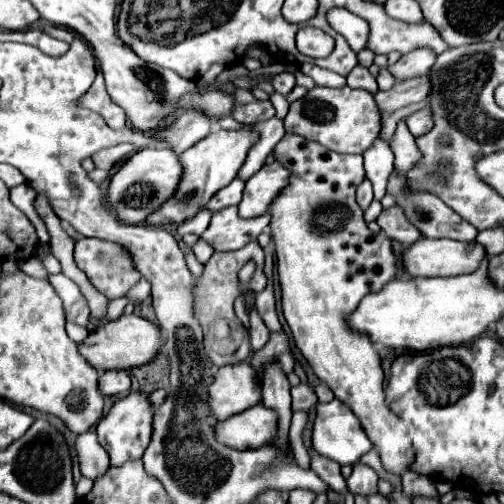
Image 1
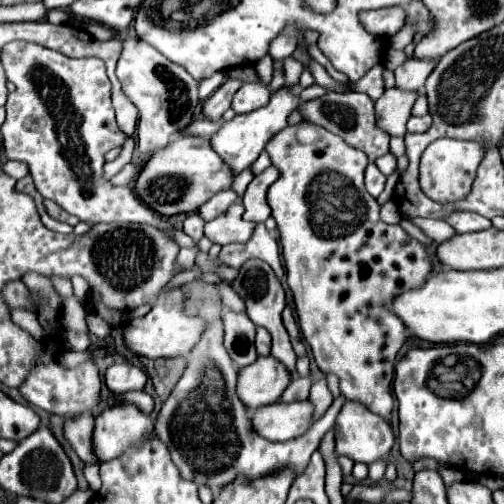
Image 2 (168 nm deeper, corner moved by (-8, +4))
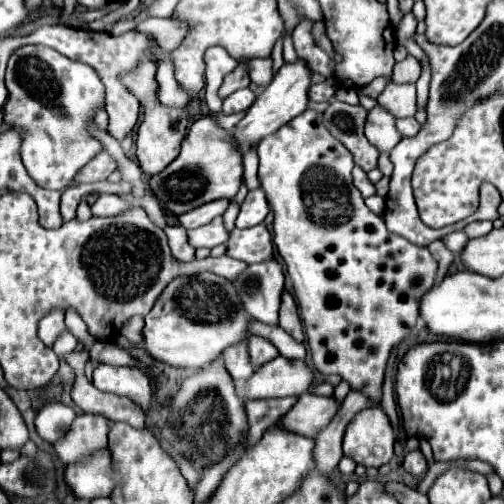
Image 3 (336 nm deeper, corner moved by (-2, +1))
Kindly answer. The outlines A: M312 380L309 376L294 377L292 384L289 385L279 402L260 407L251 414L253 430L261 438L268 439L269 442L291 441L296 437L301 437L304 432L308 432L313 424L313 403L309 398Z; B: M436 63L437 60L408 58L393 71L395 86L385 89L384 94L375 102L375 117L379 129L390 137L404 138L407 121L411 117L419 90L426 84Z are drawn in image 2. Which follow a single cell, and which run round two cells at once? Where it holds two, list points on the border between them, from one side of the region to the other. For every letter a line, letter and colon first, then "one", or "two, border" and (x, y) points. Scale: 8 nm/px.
A: two, border (309, 398), (293, 401), (278, 402)
B: two, border (394, 86), (406, 90), (418, 92)

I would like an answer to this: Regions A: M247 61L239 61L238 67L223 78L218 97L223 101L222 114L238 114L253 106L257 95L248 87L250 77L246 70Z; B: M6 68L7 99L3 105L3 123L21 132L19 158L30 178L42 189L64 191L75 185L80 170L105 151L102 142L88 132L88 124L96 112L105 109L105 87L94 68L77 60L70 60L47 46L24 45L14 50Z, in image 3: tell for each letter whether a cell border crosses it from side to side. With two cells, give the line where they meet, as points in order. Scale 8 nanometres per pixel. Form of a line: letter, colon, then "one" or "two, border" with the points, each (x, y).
A: two, border (248, 88), (241, 87), (236, 89), (222, 100)
B: one

